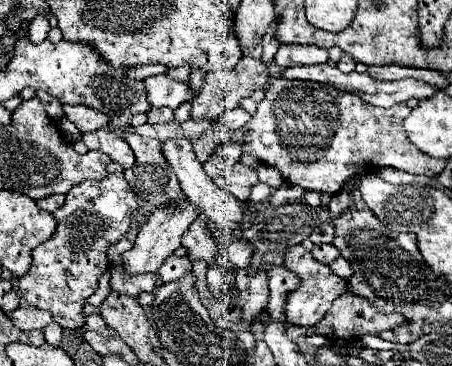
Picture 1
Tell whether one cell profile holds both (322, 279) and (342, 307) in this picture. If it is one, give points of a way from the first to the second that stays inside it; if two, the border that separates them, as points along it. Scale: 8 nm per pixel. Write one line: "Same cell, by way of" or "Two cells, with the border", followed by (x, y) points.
Two cells, with the border (312, 328), (331, 309), (335, 298), (345, 293), (349, 287)

